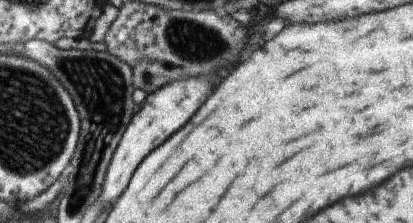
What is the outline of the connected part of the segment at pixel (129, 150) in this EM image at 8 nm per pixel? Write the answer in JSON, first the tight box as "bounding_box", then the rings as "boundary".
{"bounding_box":[102,76,212,202],"boundary":[[[194,76],[194,78],[174,80],[174,82],[160,86],[152,94],[146,94],[144,100],[132,113],[132,118],[120,137],[120,142],[112,154],[112,164],[108,164],[104,184],[102,184],[102,198],[106,202],[120,196],[120,192],[126,188],[134,168],[140,164],[140,158],[144,158],[152,148],[162,144],[182,124],[186,124],[188,118],[198,110],[198,106],[210,96],[210,90],[212,90],[212,84],[208,78]]]}

